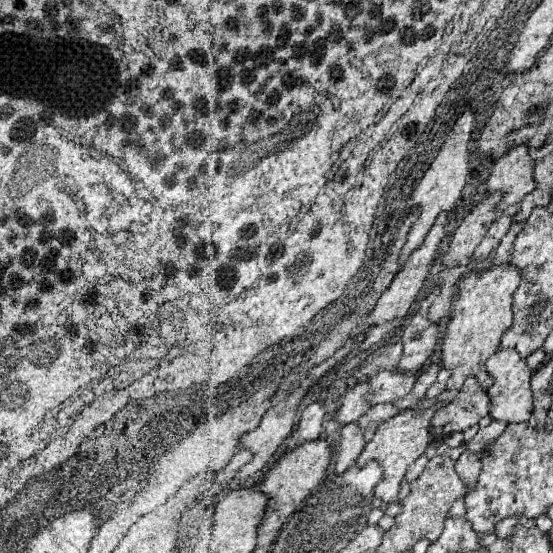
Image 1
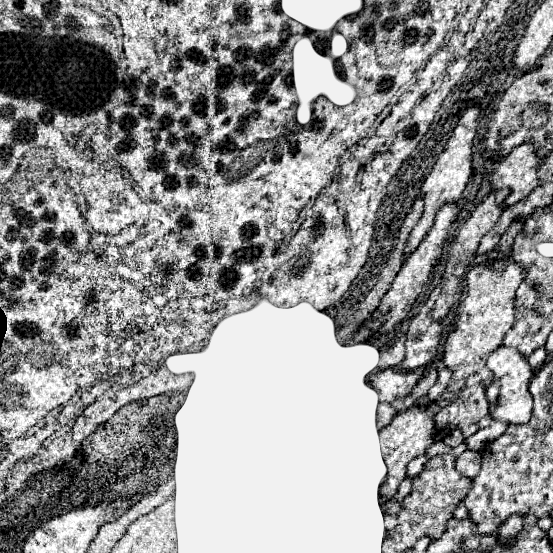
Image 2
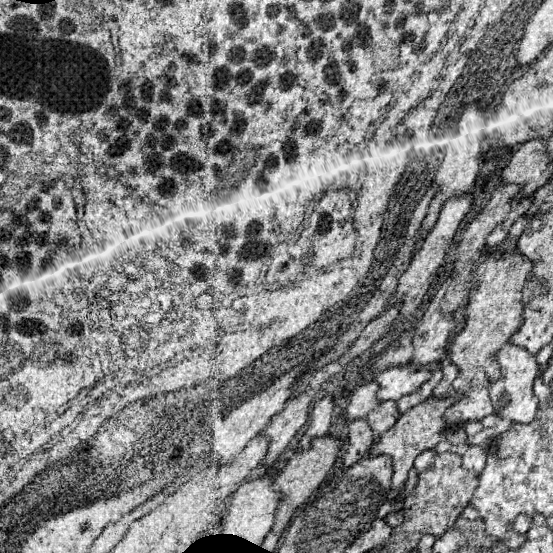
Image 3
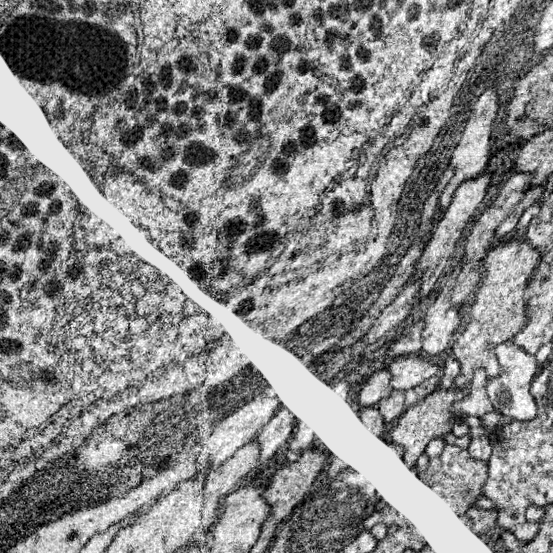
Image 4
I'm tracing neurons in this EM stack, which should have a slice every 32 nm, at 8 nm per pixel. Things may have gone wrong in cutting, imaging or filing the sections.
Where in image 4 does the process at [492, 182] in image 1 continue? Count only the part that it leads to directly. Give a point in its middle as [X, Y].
[542, 156]

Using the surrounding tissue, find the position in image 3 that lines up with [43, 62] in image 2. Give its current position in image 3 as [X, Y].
[38, 64]

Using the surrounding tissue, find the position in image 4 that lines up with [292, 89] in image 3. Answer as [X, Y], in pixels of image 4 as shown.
[308, 77]

